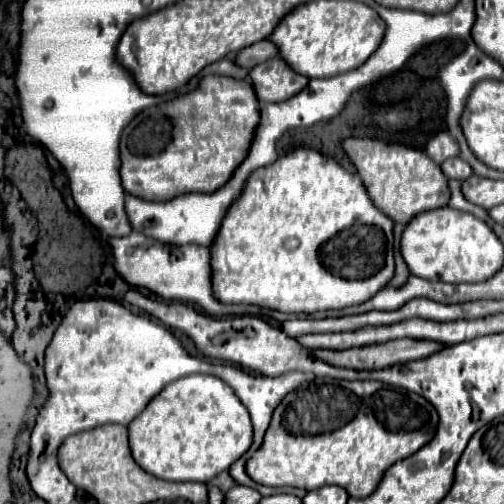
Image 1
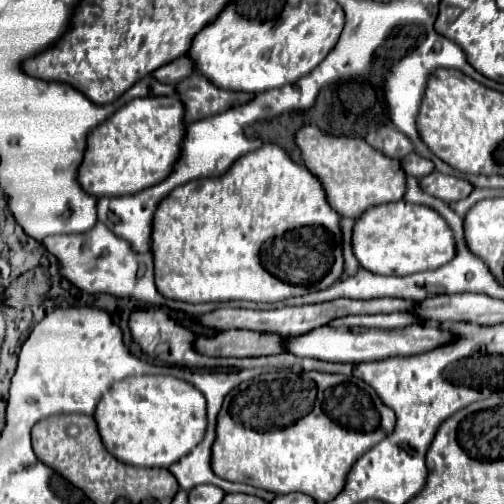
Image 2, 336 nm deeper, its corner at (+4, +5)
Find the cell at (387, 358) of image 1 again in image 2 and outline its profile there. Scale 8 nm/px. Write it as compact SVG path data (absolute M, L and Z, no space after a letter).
M226 330L216 336L198 336L194 350L204 356L270 356L284 352L284 338L250 330Z

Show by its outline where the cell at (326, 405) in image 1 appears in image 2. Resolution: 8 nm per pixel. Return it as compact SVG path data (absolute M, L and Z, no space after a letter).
M276 370L276 372L266 372L260 374L258 378L246 380L240 386L232 388L232 392L226 394L224 404L218 412L216 418L216 440L212 444L212 470L216 476L228 480L228 482L244 482L256 488L264 488L268 492L276 492L276 494L290 494L290 492L302 492L308 494L312 498L316 498L316 502L328 502L332 498L336 498L342 492L342 486L346 482L346 474L350 472L350 468L354 466L354 462L368 452L372 446L376 446L380 440L386 438L386 434L390 434L394 430L394 422L396 416L394 412L384 406L378 398L378 394L374 394L374 390L364 384L360 378L356 376L344 376L344 374L326 374L326 372L288 372L288 370Z

